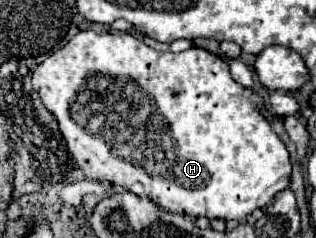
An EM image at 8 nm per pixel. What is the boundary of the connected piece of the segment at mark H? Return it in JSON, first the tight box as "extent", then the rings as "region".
{"extent":[31,31,291,219],"region":[[[79,31],[67,45],[60,46],[51,53],[49,59],[37,65],[37,69],[31,75],[33,89],[43,99],[45,107],[55,115],[59,123],[59,131],[65,139],[67,152],[79,169],[95,181],[109,181],[117,187],[129,189],[133,183],[141,183],[145,187],[145,195],[155,201],[159,207],[171,213],[183,213],[189,217],[207,217],[207,219],[243,219],[253,209],[265,207],[279,191],[289,187],[291,181],[291,161],[285,145],[279,141],[267,119],[259,113],[259,107],[263,105],[263,99],[251,91],[241,87],[231,79],[229,67],[223,59],[217,55],[191,47],[183,53],[159,53],[151,47],[147,47],[141,39],[133,37],[131,33],[93,33],[93,31]]]}

